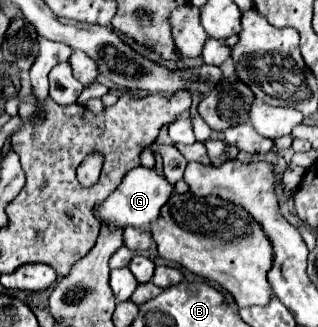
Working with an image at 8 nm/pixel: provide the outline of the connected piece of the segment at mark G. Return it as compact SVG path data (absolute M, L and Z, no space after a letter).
M138 166L138 168L132 168L122 178L122 182L116 186L116 190L110 192L110 196L106 200L102 200L100 204L96 204L96 208L92 208L92 214L102 224L108 224L110 228L116 228L116 226L120 226L120 228L128 228L128 226L146 228L152 220L158 218L160 208L168 202L172 190L174 190L172 184L164 176L160 176L154 168Z

